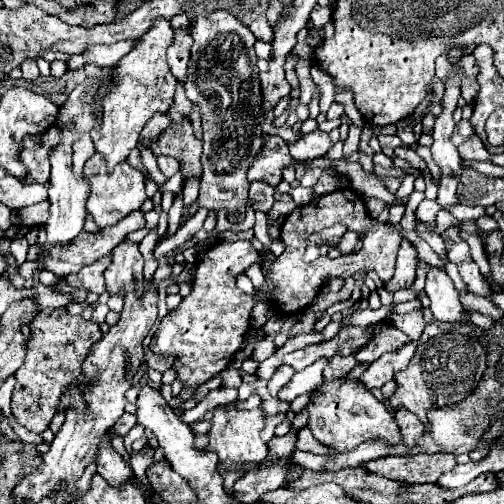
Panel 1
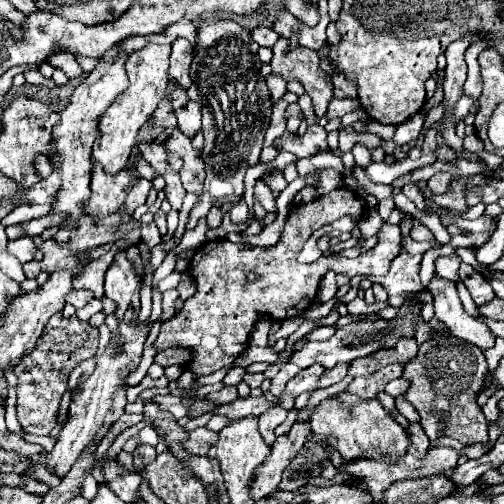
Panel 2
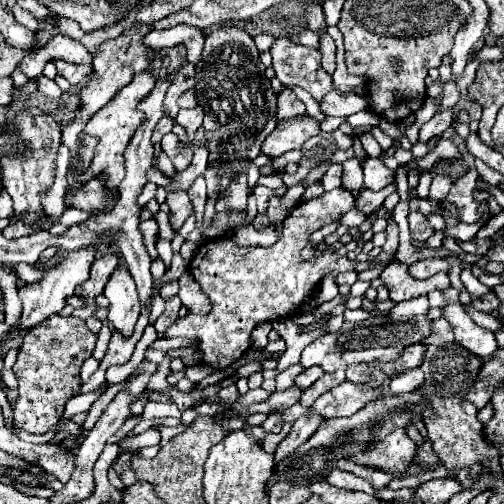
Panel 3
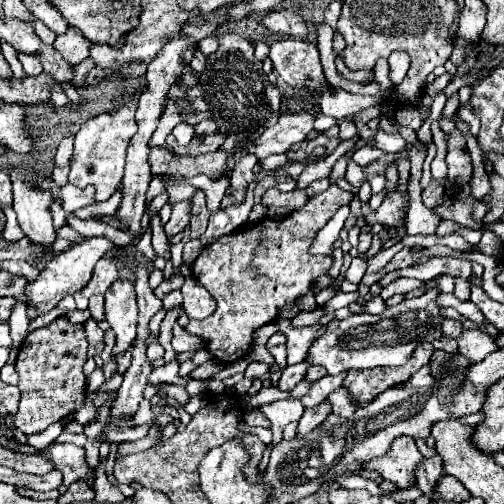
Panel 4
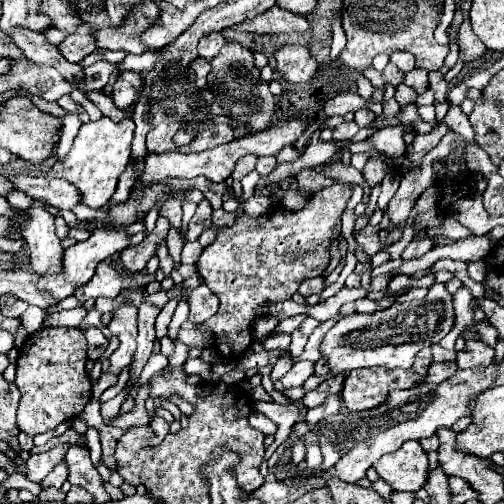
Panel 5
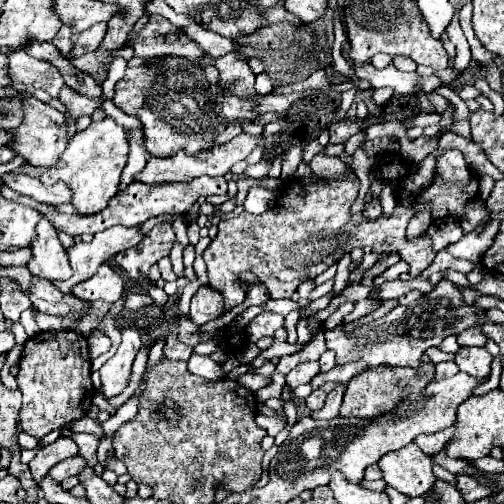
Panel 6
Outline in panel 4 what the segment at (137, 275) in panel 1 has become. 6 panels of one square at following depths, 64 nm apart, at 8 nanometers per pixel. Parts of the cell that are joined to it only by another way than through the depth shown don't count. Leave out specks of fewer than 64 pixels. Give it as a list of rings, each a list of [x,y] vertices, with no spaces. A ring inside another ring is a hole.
[[[116,280],[116,284],[112,284],[112,288],[104,294],[104,306],[106,306],[106,322],[116,332],[116,346],[112,354],[120,354],[136,338],[138,304],[132,282]]]

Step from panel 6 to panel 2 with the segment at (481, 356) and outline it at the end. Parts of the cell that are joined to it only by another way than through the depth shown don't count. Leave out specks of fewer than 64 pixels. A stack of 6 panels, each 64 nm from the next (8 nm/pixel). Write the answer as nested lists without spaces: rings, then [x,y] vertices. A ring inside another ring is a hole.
[[[434,276],[426,290],[434,298],[436,318],[440,322],[444,322],[452,330],[454,336],[468,340],[482,350],[486,350],[494,344],[494,334],[490,332],[490,328],[482,322],[476,322],[472,316],[468,316],[464,312],[454,282],[450,282],[442,276]]]

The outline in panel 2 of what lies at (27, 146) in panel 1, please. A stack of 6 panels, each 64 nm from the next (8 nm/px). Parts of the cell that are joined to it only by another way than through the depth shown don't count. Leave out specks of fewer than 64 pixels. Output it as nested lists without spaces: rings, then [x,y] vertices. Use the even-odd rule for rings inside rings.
[[[36,156],[34,168],[36,168],[38,178],[48,178],[50,176],[50,160],[48,160],[48,156]]]

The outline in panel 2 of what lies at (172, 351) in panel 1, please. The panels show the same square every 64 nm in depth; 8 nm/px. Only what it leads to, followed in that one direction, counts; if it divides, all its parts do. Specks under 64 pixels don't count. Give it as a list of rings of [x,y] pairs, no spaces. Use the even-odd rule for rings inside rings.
[[[336,188],[330,194],[320,196],[308,204],[296,204],[290,210],[282,238],[274,250],[234,244],[226,238],[202,244],[202,248],[194,252],[194,258],[190,262],[190,272],[196,282],[196,294],[184,302],[180,312],[176,312],[172,318],[162,322],[160,336],[154,342],[154,346],[160,348],[158,352],[166,348],[186,348],[194,352],[190,354],[192,356],[190,362],[184,364],[186,370],[190,370],[196,378],[214,374],[230,366],[238,358],[238,354],[244,352],[244,348],[248,346],[248,334],[252,332],[258,314],[266,312],[278,320],[304,314],[316,300],[320,276],[324,276],[328,270],[350,278],[356,274],[362,276],[386,274],[390,270],[392,260],[400,252],[400,238],[402,238],[400,226],[392,226],[390,222],[384,222],[382,230],[376,234],[378,244],[362,252],[358,258],[322,256],[312,264],[300,264],[296,260],[310,234],[342,216],[350,216],[356,222],[362,222],[364,216],[364,206],[358,194],[348,188]],[[248,272],[256,272],[258,280],[248,282],[246,280]]]

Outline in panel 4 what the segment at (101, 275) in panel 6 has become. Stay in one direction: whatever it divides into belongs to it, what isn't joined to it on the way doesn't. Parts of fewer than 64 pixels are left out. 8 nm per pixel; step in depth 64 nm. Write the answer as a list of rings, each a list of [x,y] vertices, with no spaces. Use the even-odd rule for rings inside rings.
[[[100,258],[100,260],[96,262],[96,268],[94,268],[94,272],[92,272],[90,282],[88,282],[82,290],[78,290],[78,292],[74,294],[78,308],[84,310],[84,308],[88,306],[90,296],[94,296],[94,294],[104,294],[114,280],[118,280],[116,262],[114,262],[112,258]]]

